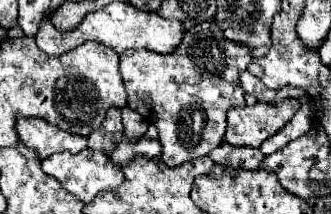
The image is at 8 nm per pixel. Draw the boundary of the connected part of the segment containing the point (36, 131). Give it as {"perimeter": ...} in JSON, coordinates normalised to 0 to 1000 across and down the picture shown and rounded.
{"perimeter":[[[57,537],[51,621],[57,621],[69,678],[112,706],[118,752],[154,734],[160,715],[190,715],[190,706],[239,715],[245,696],[263,687],[263,640],[221,631],[208,612],[184,612],[118,547]]]}

